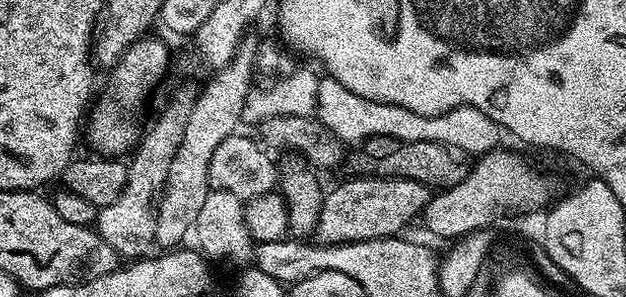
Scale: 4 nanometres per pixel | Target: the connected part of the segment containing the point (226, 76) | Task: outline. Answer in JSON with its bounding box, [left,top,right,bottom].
[154,33,258,249]

